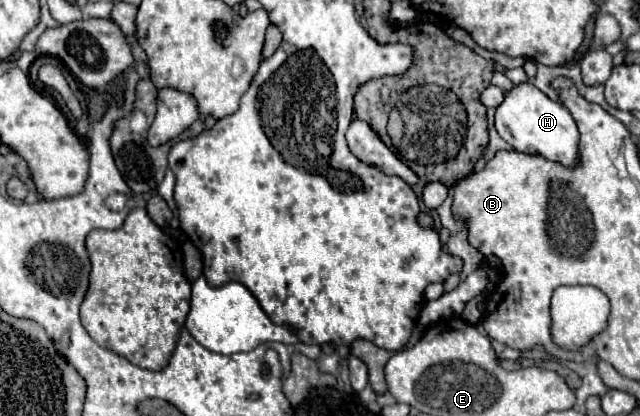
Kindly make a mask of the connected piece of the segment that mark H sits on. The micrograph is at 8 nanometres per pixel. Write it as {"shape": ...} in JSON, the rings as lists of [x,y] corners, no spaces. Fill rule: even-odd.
{"shape":[[[519,84],[505,94],[505,102],[497,108],[495,114],[495,128],[499,136],[509,142],[517,152],[541,154],[551,162],[563,164],[565,168],[575,168],[581,162],[579,130],[571,112],[563,104],[549,100],[533,84]]]}

